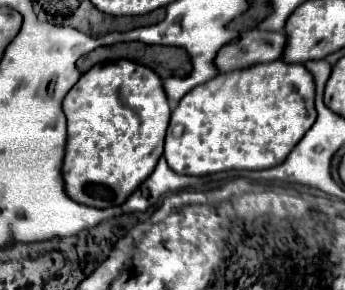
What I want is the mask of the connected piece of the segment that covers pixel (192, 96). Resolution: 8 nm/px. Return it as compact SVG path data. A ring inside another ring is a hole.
M283 60L277 62L269 62L269 64L257 64L251 66L247 70L237 70L237 72L229 72L229 74L217 74L213 80L199 84L197 88L193 88L189 94L185 94L179 102L179 106L173 110L171 114L171 122L167 128L167 136L165 136L165 160L169 164L169 168L177 174L185 174L185 176L209 176L209 174L217 174L217 172L227 172L227 170L265 170L265 168L273 168L277 164L281 164L287 154L293 150L293 146L305 136L305 132L313 126L315 122L315 106L313 106L313 96L315 96L315 84L313 84L313 76L307 72L307 68L303 64L285 64Z

